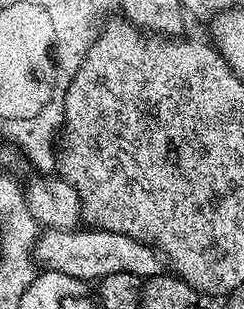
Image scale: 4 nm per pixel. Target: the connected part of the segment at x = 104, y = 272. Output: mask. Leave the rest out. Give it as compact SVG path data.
M79 228L77 230L47 230L39 233L38 241L34 243L34 261L42 270L64 272L64 276L72 276L87 284L97 283L104 276L112 276L112 272L128 272L140 279L155 278L163 273L164 259L158 251L140 240L132 240L132 236L124 236L116 232L108 232L97 228Z

